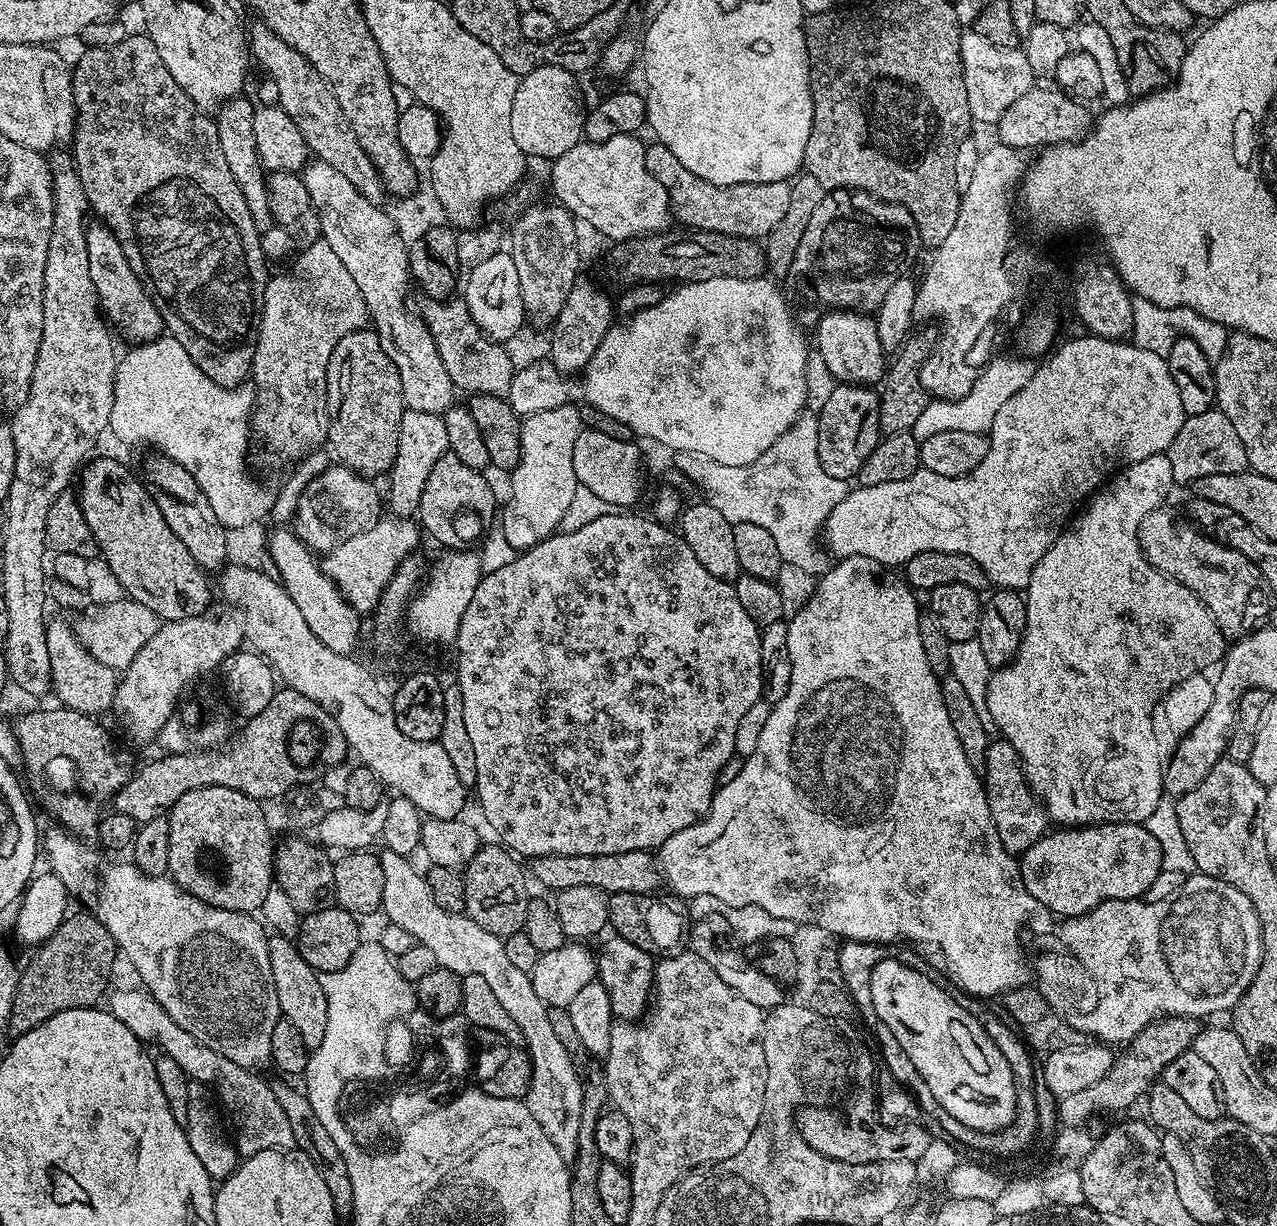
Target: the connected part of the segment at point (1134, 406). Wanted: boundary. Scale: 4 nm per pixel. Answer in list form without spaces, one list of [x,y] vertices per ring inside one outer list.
[[[1083,335],[1066,341],[1060,349],[1057,347],[1043,361],[1045,364],[1033,371],[1026,386],[1022,386],[1022,390],[1018,390],[1018,394],[1014,394],[1014,398],[1009,398],[1002,405],[1002,410],[994,414],[994,422],[988,436],[986,458],[982,458],[982,462],[970,474],[958,478],[942,478],[942,474],[934,474],[920,467],[914,474],[910,474],[910,478],[902,482],[882,482],[878,486],[856,486],[856,489],[853,487],[848,490],[842,500],[830,510],[828,521],[822,529],[823,535],[828,535],[827,547],[831,555],[836,558],[861,556],[885,566],[903,566],[907,560],[914,558],[914,554],[923,552],[966,554],[974,558],[978,566],[982,566],[982,570],[996,588],[1027,589],[1034,566],[1040,561],[1042,554],[1050,550],[1050,546],[1059,538],[1061,532],[1065,531],[1073,513],[1121,468],[1129,468],[1134,462],[1142,462],[1142,458],[1150,458],[1159,452],[1167,453],[1174,438],[1178,438],[1178,430],[1182,430],[1184,425],[1185,414],[1182,410],[1182,402],[1178,389],[1174,387],[1174,378],[1170,378],[1170,366],[1165,357],[1154,354],[1151,350],[1142,350],[1138,345],[1124,340],[1107,340],[1101,336]]]

